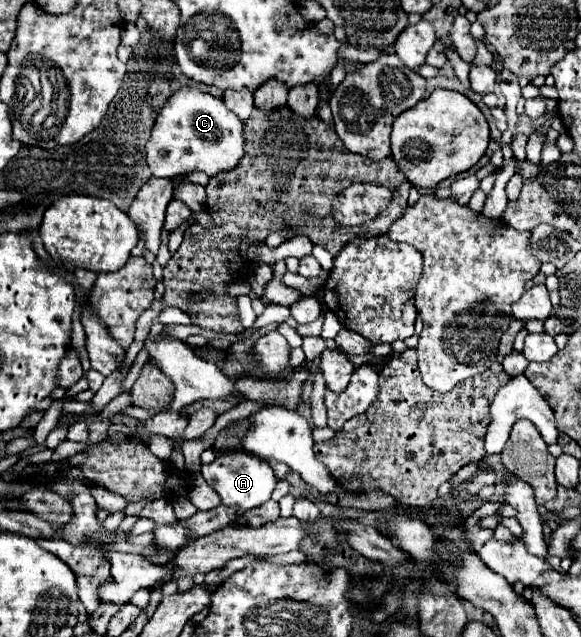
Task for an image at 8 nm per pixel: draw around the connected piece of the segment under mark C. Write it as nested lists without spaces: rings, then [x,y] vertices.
[[[181,87],[157,113],[151,137],[145,145],[147,165],[155,177],[173,177],[195,169],[213,177],[219,171],[233,169],[243,157],[243,123],[215,97],[197,87]]]

